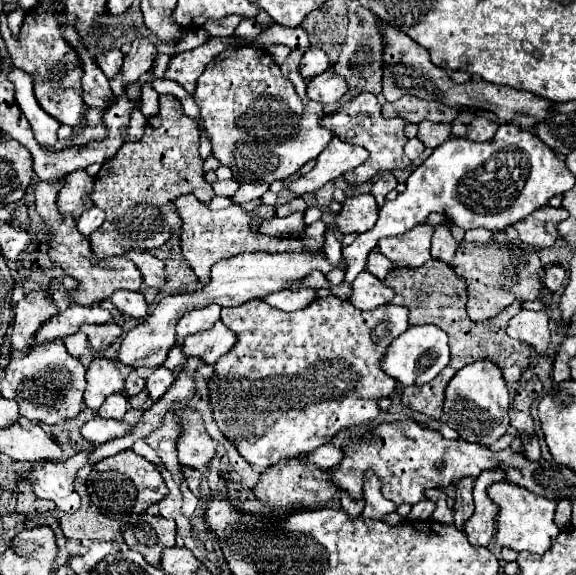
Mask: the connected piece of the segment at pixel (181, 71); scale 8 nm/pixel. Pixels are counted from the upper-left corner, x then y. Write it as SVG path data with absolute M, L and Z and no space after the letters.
M210 38L206 44L194 50L172 56L168 70L164 72L164 78L176 80L186 92L192 94L198 76L204 72L204 66L208 66L208 62L216 58L218 52L226 50L228 46L240 46L240 44L242 42L236 38Z

